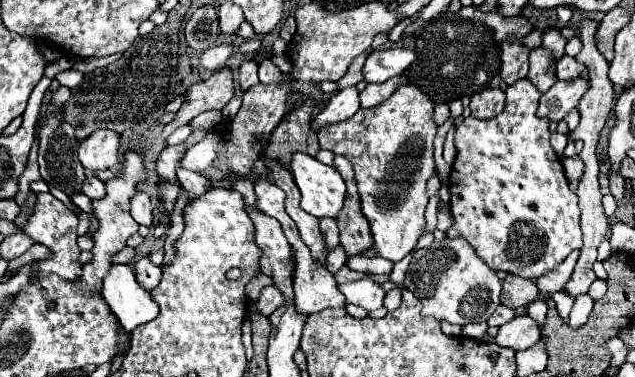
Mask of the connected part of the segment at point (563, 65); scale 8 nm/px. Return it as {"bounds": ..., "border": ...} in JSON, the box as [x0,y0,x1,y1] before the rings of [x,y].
{"bounds":[557,55,585,79],"border":[[[563,55],[559,61],[557,61],[557,77],[559,79],[575,79],[579,77],[581,73],[585,71],[585,67],[581,63],[577,63],[573,57],[569,55]]]}

